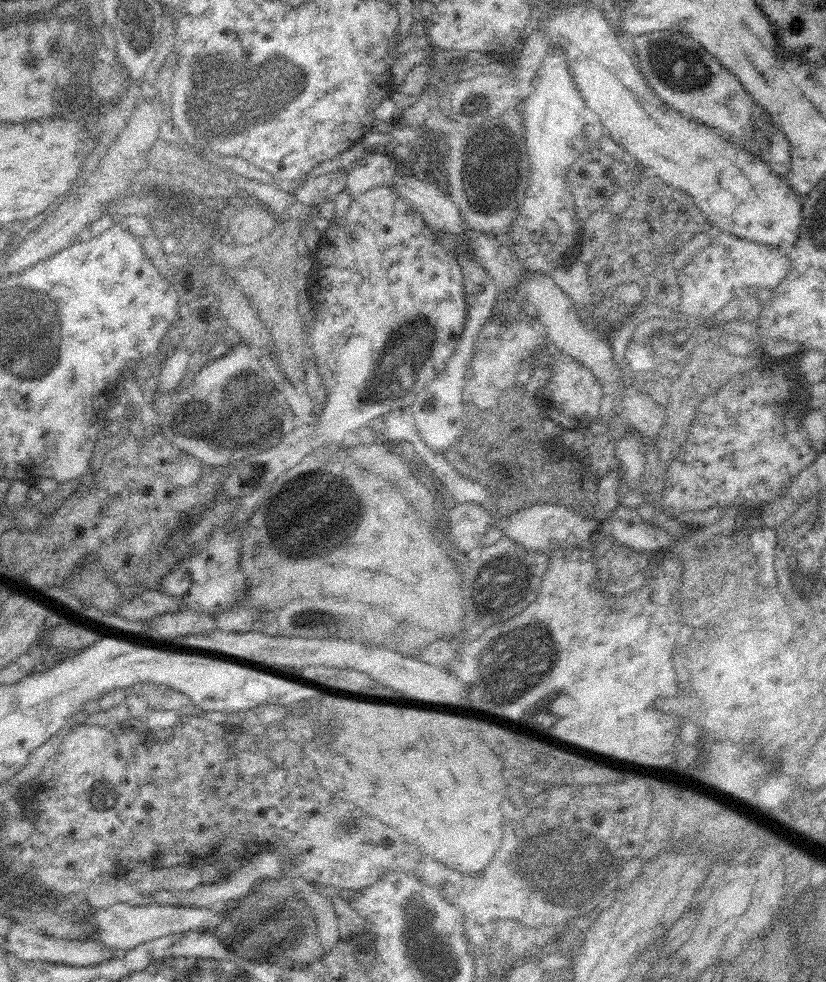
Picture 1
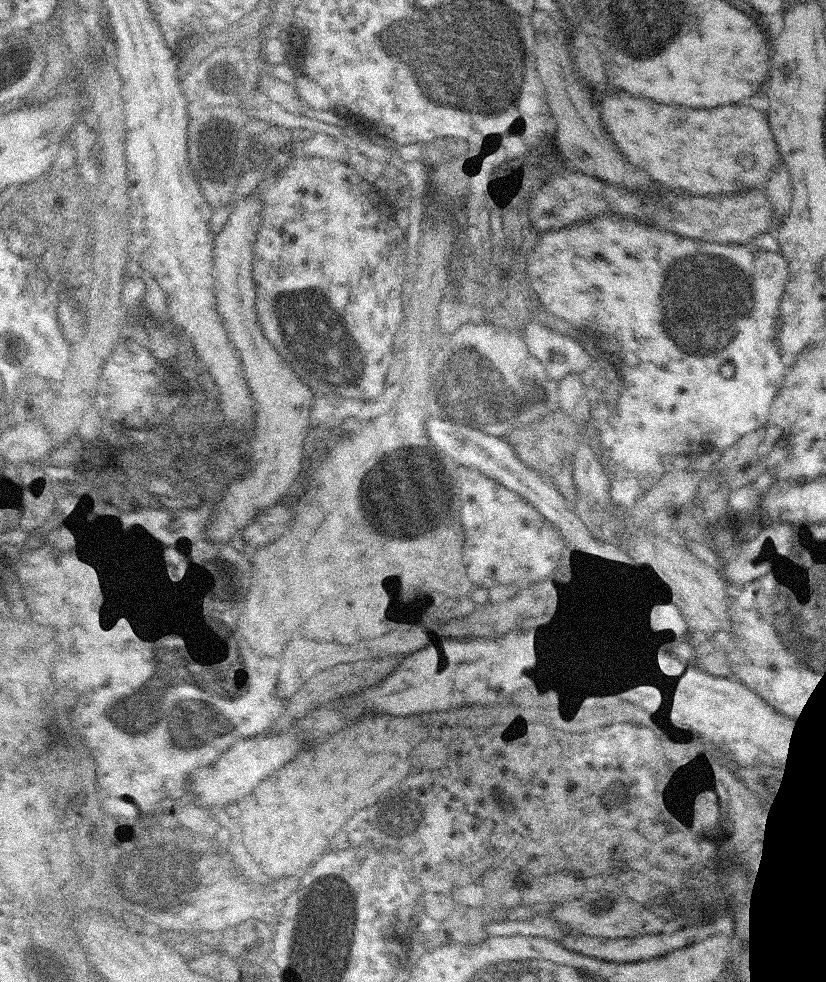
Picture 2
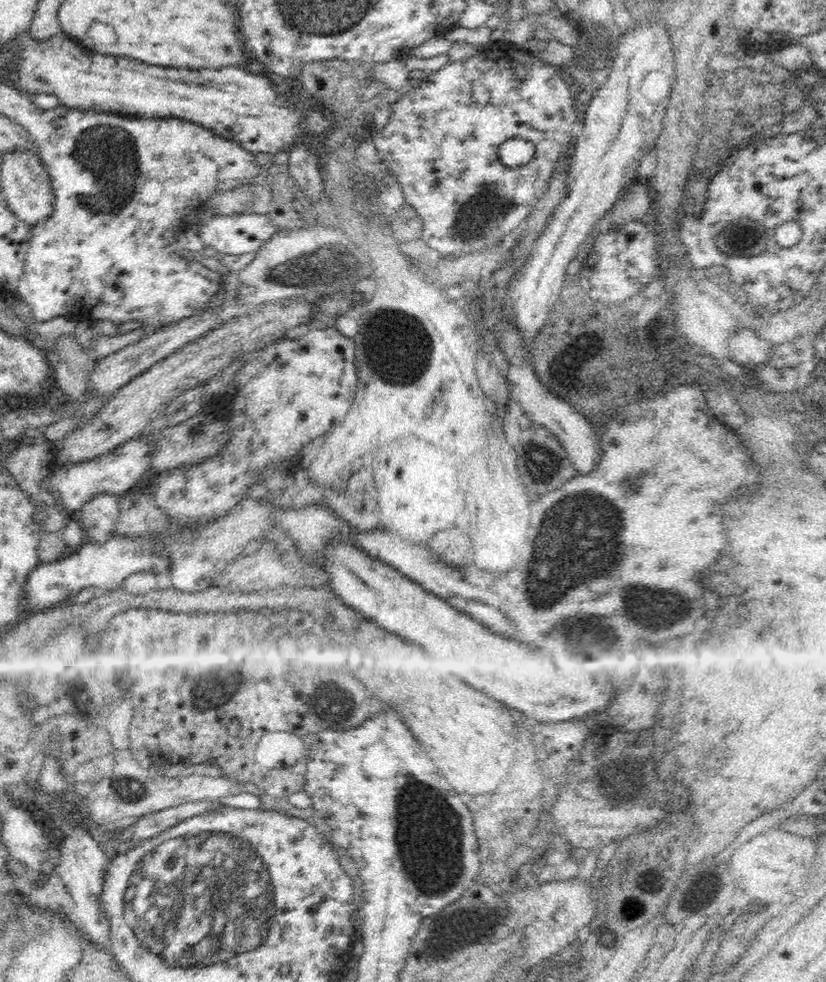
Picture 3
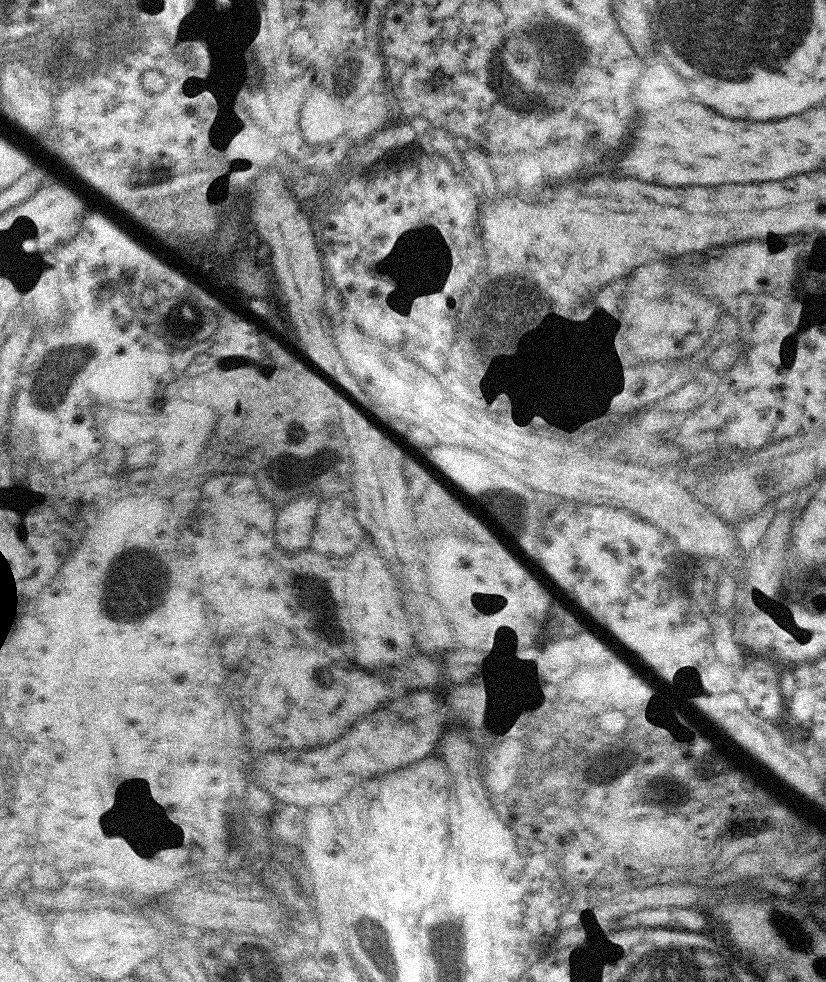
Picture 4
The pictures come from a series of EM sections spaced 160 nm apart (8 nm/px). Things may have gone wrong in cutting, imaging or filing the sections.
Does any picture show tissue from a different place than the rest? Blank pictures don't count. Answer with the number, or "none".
none

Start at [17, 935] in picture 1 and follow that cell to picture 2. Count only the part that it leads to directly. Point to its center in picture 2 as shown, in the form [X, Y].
[648, 947]

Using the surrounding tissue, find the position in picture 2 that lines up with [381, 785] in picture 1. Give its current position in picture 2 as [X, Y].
[360, 786]

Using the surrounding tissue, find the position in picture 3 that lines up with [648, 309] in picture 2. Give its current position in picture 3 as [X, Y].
[152, 185]

